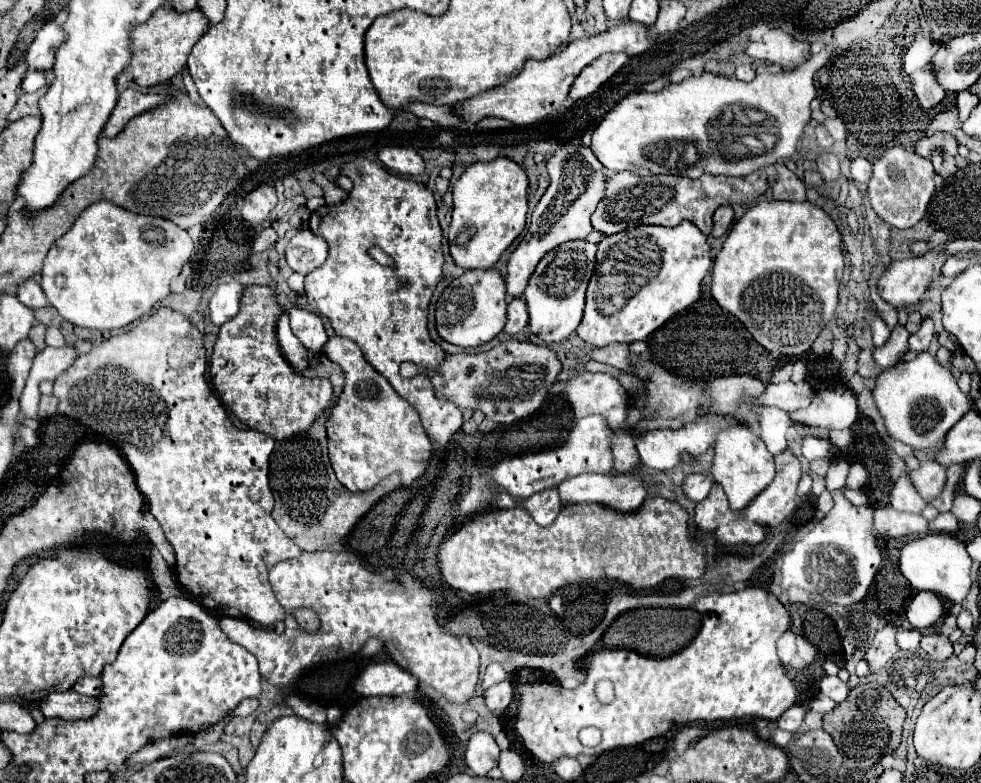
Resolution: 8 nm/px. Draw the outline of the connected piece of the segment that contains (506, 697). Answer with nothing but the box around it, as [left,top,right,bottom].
[483,680,513,714]

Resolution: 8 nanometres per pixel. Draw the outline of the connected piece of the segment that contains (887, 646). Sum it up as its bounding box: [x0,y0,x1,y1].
[865,624,899,672]

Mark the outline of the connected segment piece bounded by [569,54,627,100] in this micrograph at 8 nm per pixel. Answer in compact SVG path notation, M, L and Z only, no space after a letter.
M603 54L597 60L593 60L589 66L583 68L583 72L575 78L569 96L573 100L581 100L589 94L593 94L607 78L611 78L623 64L627 62L625 54Z

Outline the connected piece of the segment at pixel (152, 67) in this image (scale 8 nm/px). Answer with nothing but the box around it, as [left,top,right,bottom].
[125,6,209,86]

